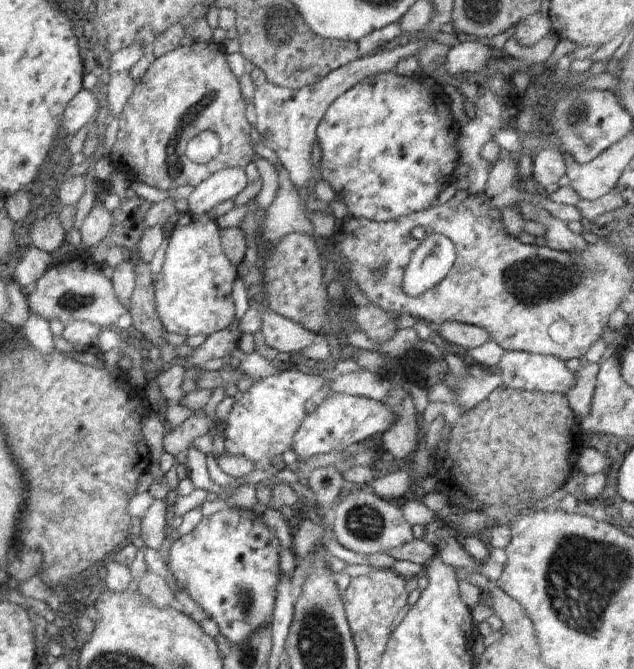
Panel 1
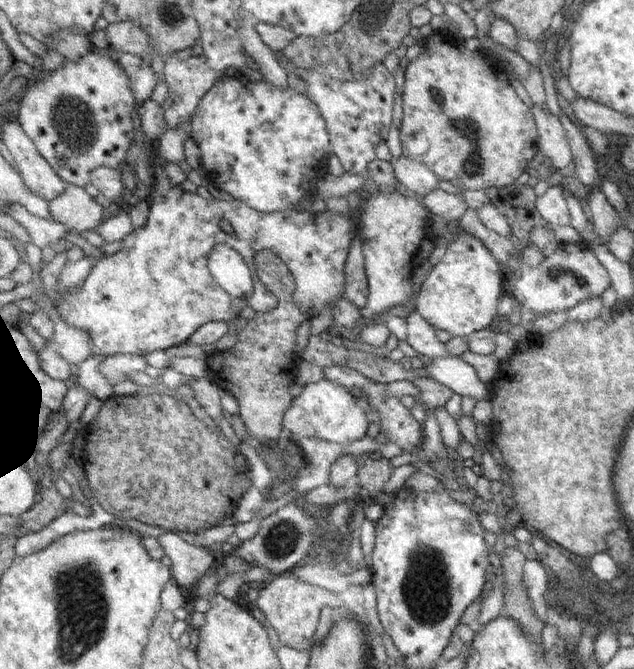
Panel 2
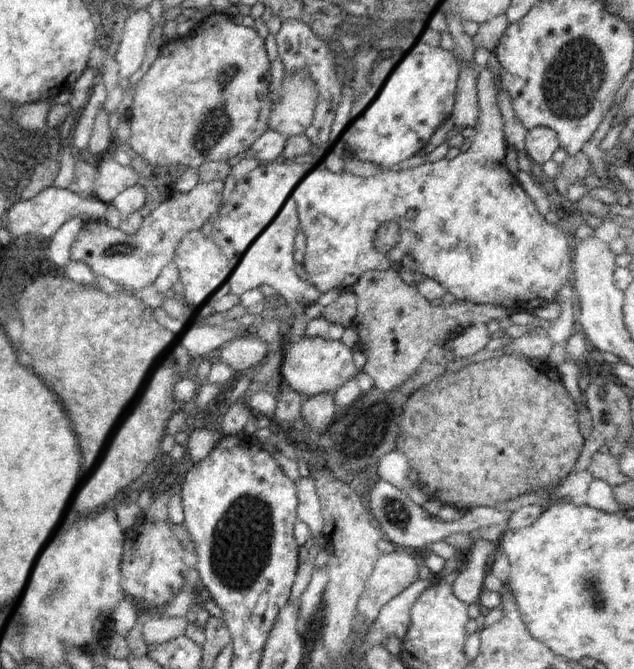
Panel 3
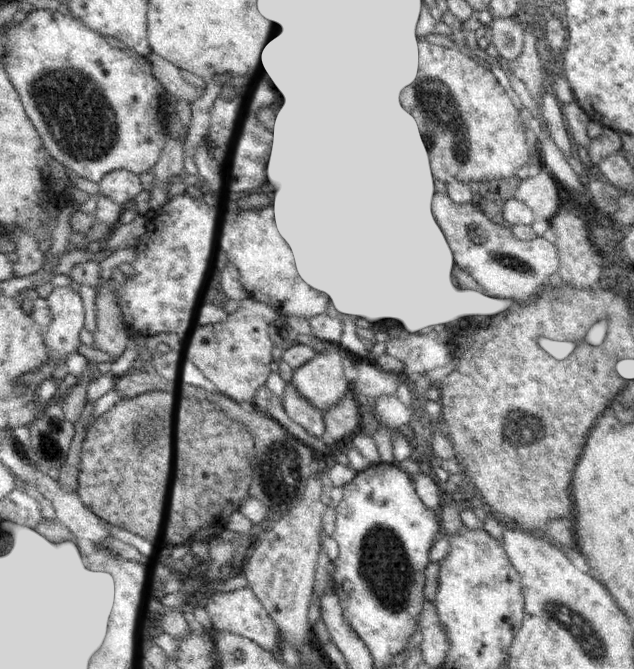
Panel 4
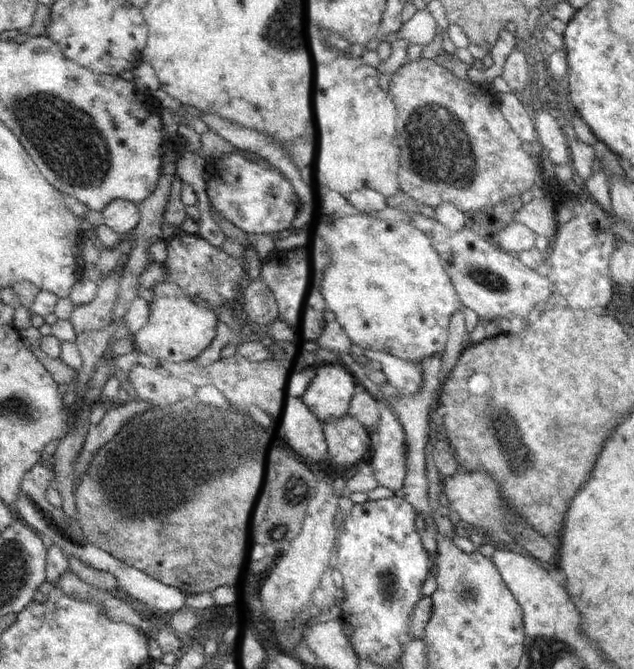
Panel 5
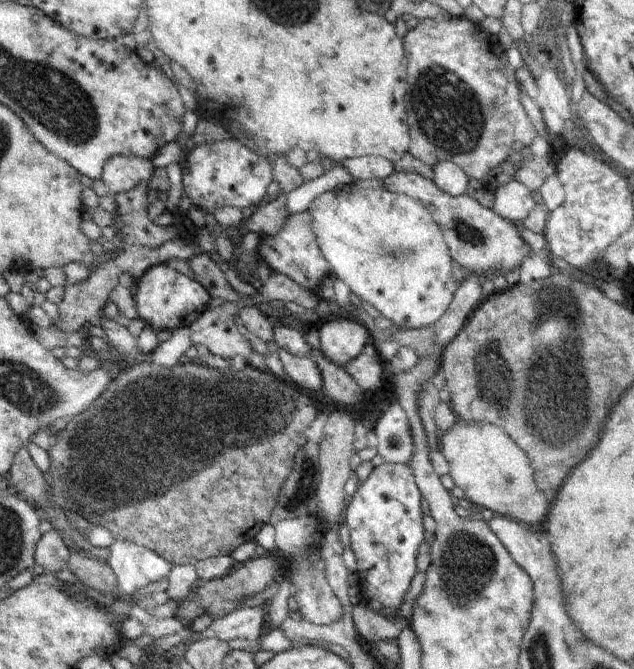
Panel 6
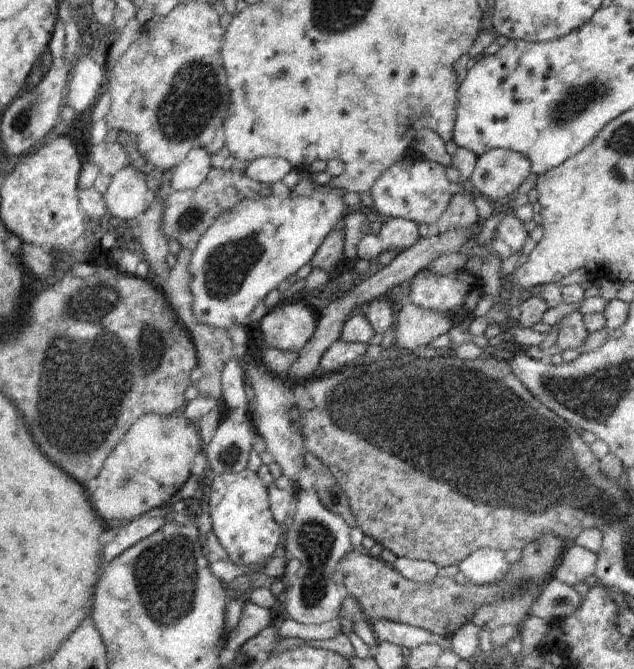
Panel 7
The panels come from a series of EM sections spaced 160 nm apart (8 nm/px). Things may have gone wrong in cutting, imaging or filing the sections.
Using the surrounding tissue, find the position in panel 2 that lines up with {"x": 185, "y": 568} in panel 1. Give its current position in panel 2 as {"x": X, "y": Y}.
{"x": 475, "y": 563}

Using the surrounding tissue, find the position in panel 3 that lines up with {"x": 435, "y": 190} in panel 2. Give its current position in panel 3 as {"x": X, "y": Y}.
{"x": 237, "y": 170}

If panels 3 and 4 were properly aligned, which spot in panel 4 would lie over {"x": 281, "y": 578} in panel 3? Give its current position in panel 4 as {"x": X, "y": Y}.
{"x": 354, "y": 611}

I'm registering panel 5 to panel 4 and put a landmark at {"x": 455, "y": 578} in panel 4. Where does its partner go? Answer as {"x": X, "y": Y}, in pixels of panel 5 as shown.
{"x": 457, "y": 610}

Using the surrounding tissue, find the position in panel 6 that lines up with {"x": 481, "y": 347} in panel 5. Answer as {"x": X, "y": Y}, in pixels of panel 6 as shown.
{"x": 485, "y": 316}

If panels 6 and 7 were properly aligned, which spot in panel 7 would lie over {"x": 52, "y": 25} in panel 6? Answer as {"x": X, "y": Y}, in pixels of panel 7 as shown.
{"x": 581, "y": 25}

